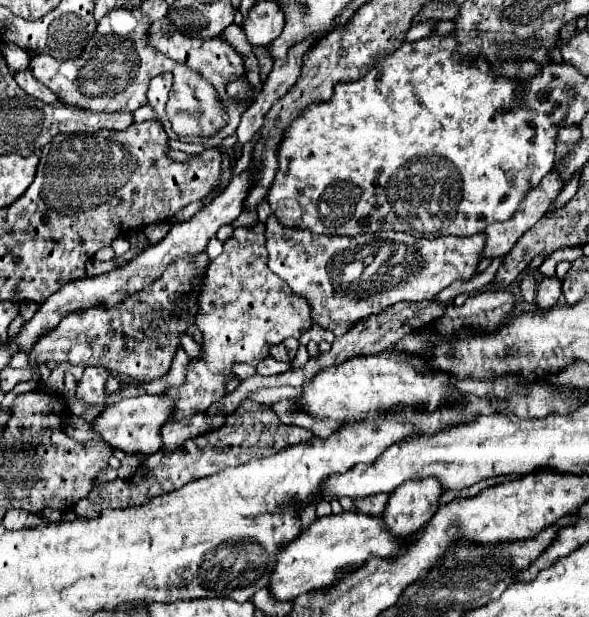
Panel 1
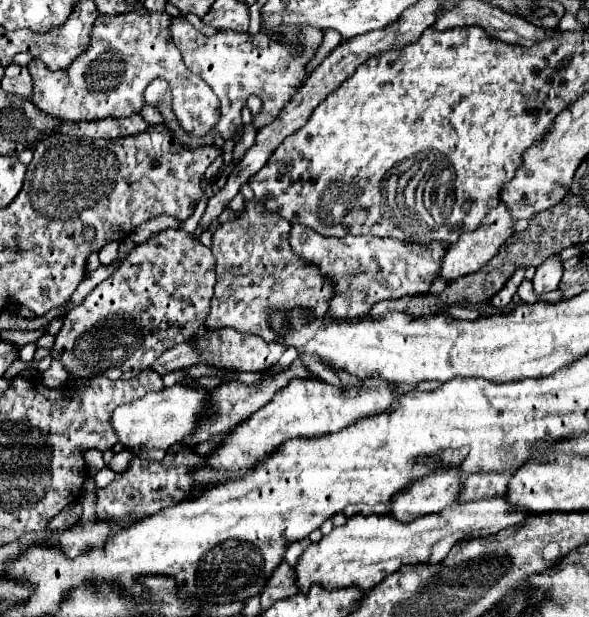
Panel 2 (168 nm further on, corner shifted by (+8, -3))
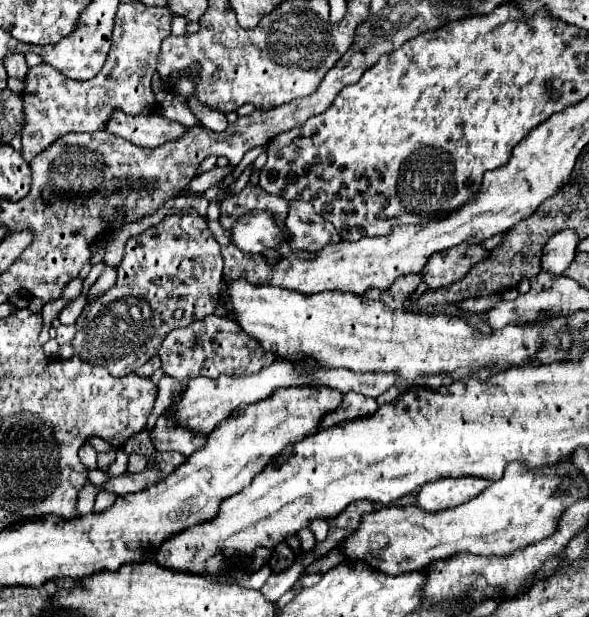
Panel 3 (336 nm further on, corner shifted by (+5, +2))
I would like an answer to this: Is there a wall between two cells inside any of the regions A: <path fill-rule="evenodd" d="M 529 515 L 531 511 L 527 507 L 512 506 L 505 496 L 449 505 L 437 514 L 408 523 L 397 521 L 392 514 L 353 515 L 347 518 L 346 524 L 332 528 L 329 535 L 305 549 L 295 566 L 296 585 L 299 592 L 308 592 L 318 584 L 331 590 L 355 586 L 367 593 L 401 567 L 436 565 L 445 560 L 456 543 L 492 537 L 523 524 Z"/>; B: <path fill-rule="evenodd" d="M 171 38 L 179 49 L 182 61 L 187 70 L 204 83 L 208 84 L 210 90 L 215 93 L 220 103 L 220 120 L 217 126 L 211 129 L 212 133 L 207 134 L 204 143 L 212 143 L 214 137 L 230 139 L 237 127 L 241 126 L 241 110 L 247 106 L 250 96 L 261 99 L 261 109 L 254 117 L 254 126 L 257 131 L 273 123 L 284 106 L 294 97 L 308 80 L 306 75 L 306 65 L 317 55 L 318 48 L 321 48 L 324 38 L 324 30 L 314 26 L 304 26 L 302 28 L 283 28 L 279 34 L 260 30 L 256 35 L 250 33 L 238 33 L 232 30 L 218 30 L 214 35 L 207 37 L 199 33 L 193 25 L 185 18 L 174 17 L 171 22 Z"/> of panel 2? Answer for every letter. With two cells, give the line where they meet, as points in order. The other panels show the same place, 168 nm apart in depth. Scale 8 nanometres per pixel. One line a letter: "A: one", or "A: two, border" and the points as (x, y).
A: one
B: one

